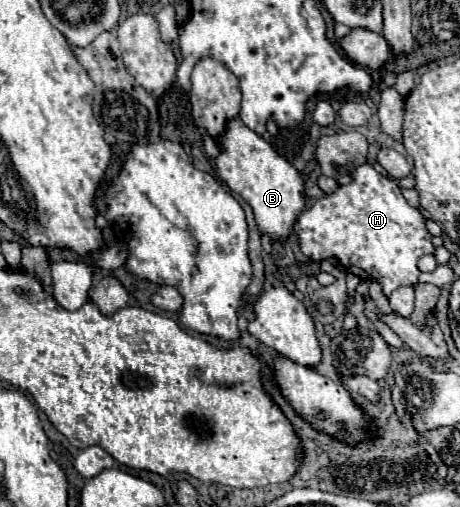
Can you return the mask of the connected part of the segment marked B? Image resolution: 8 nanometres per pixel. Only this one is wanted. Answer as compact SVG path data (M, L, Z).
M238 117L228 121L226 133L218 139L218 145L220 155L214 159L214 163L220 179L252 207L260 233L282 243L292 233L298 213L302 213L306 207L304 179L284 157L272 149L270 143L248 129Z

